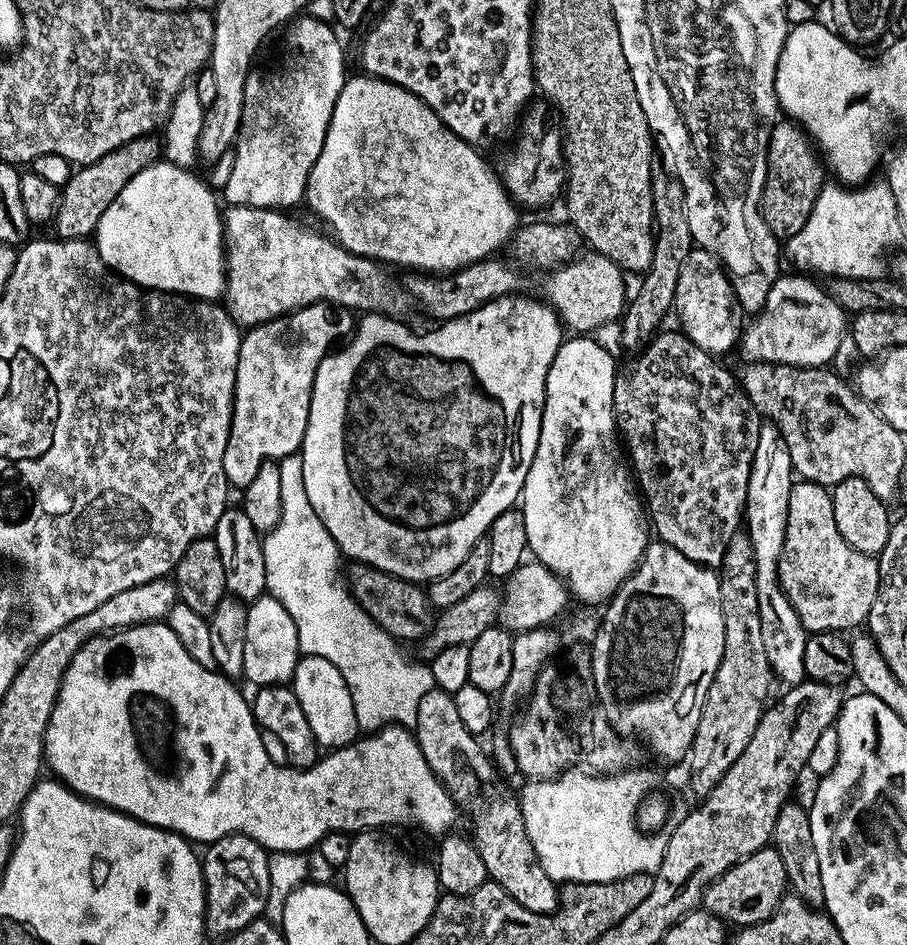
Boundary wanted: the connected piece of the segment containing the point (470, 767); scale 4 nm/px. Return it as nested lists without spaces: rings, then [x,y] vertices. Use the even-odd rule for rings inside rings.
[[[435,686],[422,694],[414,725],[422,758],[426,758],[430,770],[444,783],[457,805],[472,815],[470,836],[478,854],[482,854],[482,862],[486,862],[491,883],[502,886],[502,890],[506,890],[514,902],[526,906],[526,910],[538,914],[555,912],[560,902],[558,884],[542,870],[538,854],[534,854],[534,846],[530,846],[517,793],[496,780],[498,769],[493,757],[484,753],[483,746],[476,741],[479,740],[477,733],[466,730],[456,701],[453,693]]]

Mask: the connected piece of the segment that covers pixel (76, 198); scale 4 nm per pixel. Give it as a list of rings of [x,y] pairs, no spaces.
[[[155,135],[140,136],[137,140],[118,146],[118,150],[110,150],[98,162],[77,167],[69,175],[66,183],[60,188],[60,201],[56,203],[55,235],[61,240],[82,240],[95,233],[102,214],[106,214],[106,206],[118,198],[122,186],[134,178],[146,166],[157,163],[162,156],[162,144]]]

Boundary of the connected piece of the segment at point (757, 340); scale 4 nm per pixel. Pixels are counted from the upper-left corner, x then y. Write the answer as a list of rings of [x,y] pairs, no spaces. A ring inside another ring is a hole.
[[[781,274],[776,277],[774,286],[770,286],[770,294],[764,303],[764,309],[755,317],[752,325],[747,325],[742,336],[742,348],[748,355],[747,359],[761,364],[789,364],[795,368],[822,368],[831,365],[840,343],[845,343],[846,333],[850,328],[850,320],[842,306],[834,302],[834,298],[823,287],[820,288],[812,279],[804,274],[787,276]]]

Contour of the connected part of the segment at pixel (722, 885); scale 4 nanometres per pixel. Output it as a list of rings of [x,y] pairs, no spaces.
[[[771,846],[758,849],[756,853],[749,857],[742,858],[736,865],[730,866],[725,873],[722,873],[716,880],[711,881],[704,892],[702,901],[703,911],[714,914],[725,925],[747,926],[757,924],[763,920],[769,920],[776,912],[776,907],[780,904],[780,899],[789,891],[788,879],[786,878],[786,866],[782,866],[782,858],[778,850]]]

